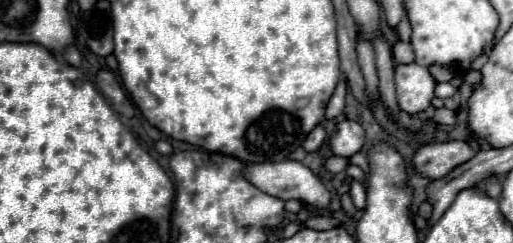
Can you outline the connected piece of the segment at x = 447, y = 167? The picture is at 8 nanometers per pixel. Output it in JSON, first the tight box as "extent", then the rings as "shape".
{"extent":[414,140,476,180],"shape":[[[452,140],[452,142],[434,142],[434,144],[424,144],[418,148],[414,156],[414,168],[432,180],[446,176],[450,170],[456,166],[468,162],[470,158],[476,156],[476,150],[470,148],[468,142],[462,140]]]}

